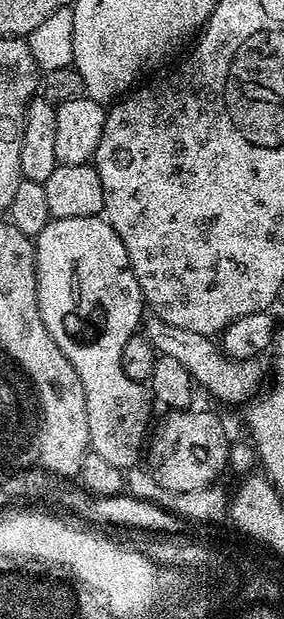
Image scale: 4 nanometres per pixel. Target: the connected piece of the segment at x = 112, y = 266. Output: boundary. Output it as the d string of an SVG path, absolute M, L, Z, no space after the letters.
M103 216L49 220L48 226L34 239L34 244L36 246L36 299L38 311L42 315L42 323L46 323L46 331L50 331L54 343L58 343L58 347L62 347L62 355L66 355L66 359L70 359L70 363L74 363L74 371L78 371L78 379L82 379L82 391L86 395L86 419L90 427L88 444L91 452L102 455L102 458L106 459L107 463L113 464L114 467L123 471L139 466L142 461L142 454L146 449L146 438L150 433L148 420L152 417L154 401L150 396L149 390L141 382L130 379L122 371L122 347L126 347L126 339L137 336L138 330L142 325L142 318L146 313L146 302L143 295L140 294L138 279L130 267L130 259L126 255L126 247L122 243L120 236L113 231L111 225L108 224Z

